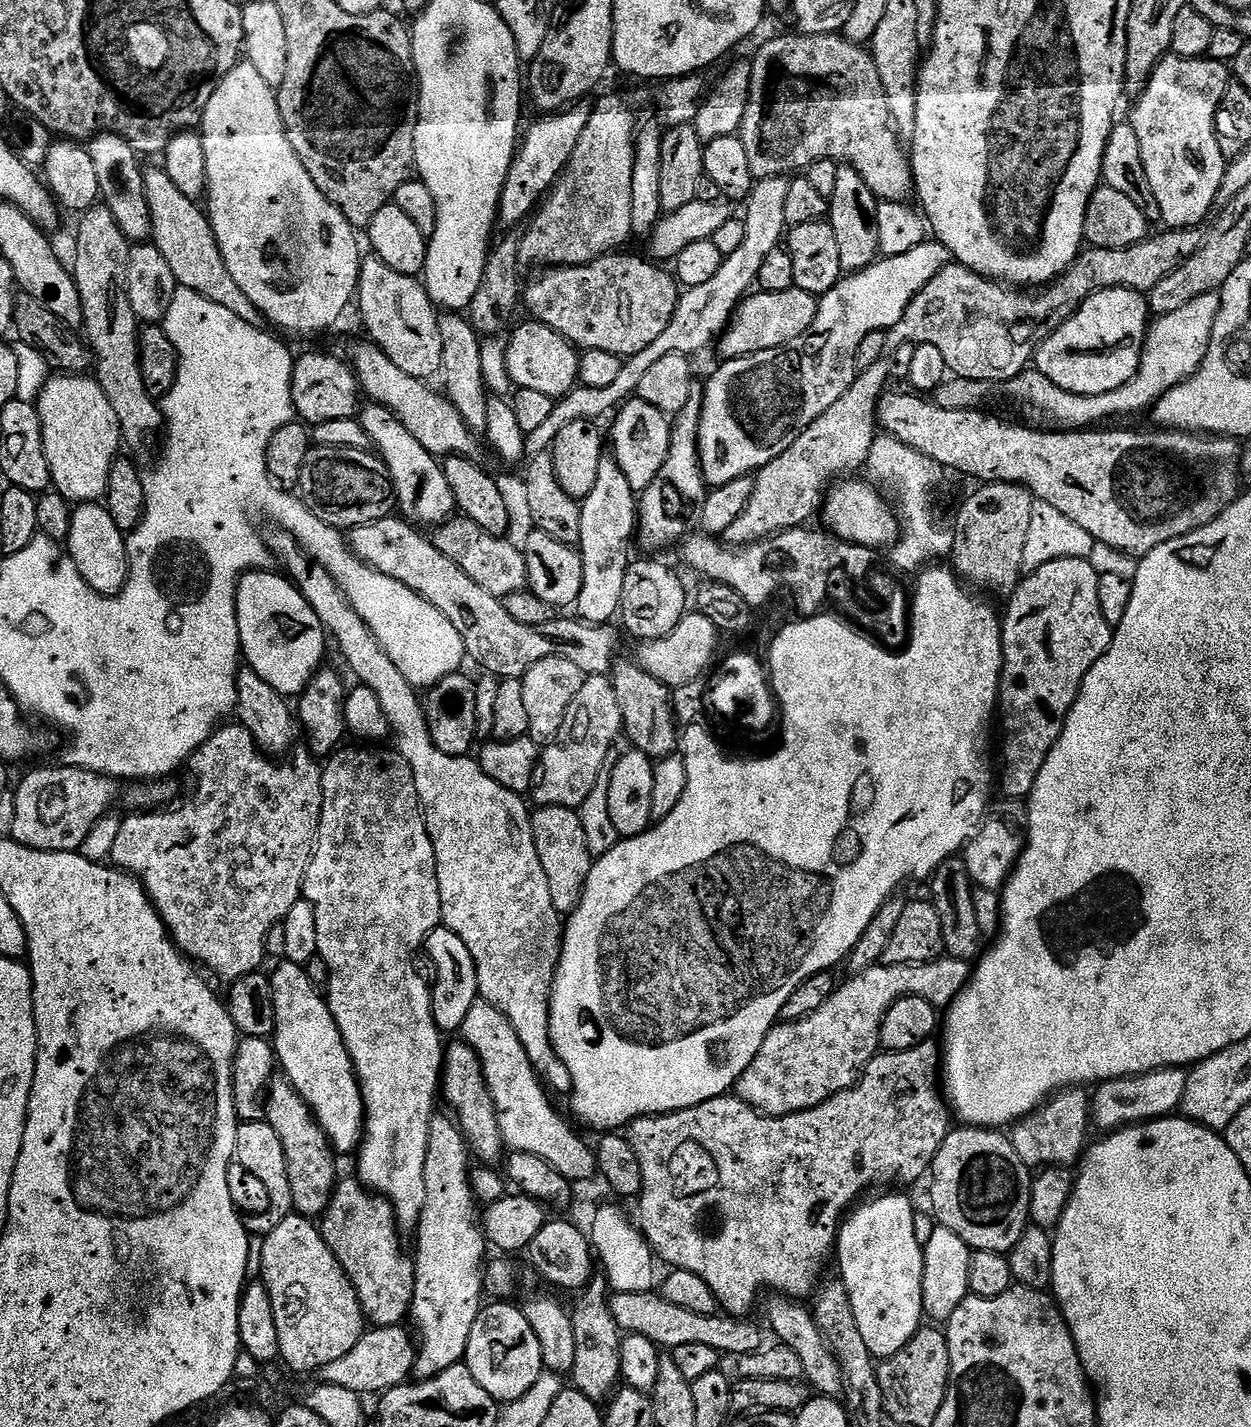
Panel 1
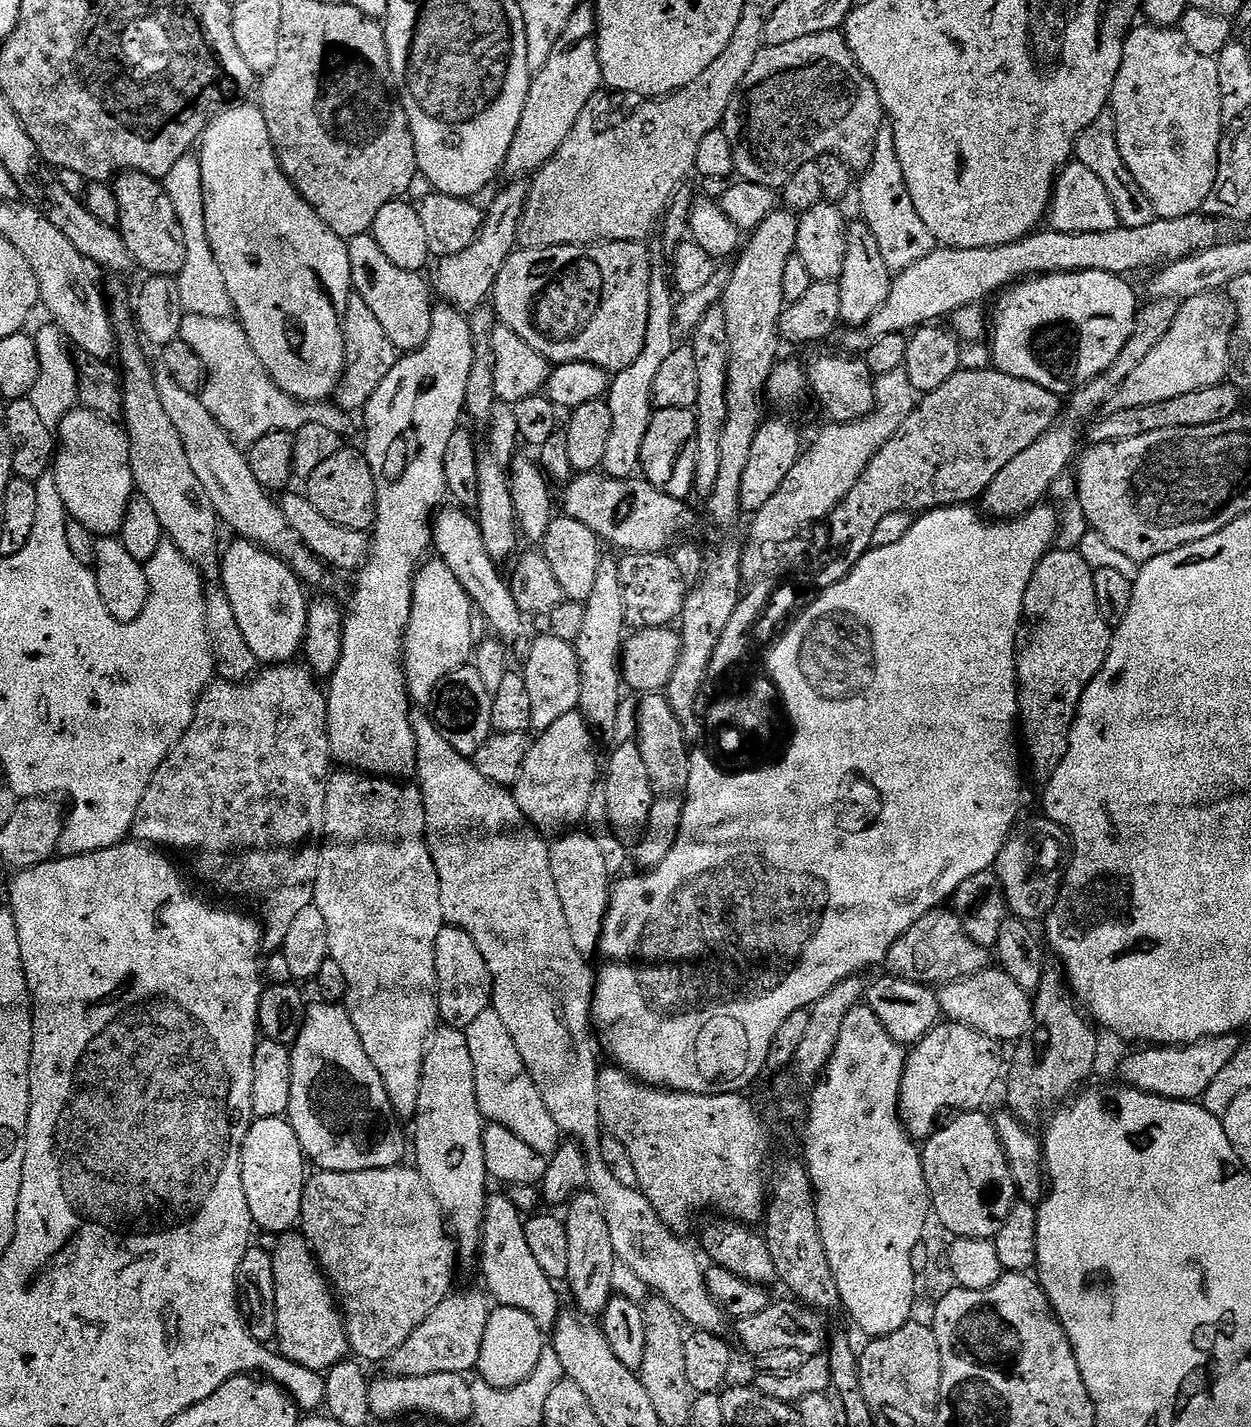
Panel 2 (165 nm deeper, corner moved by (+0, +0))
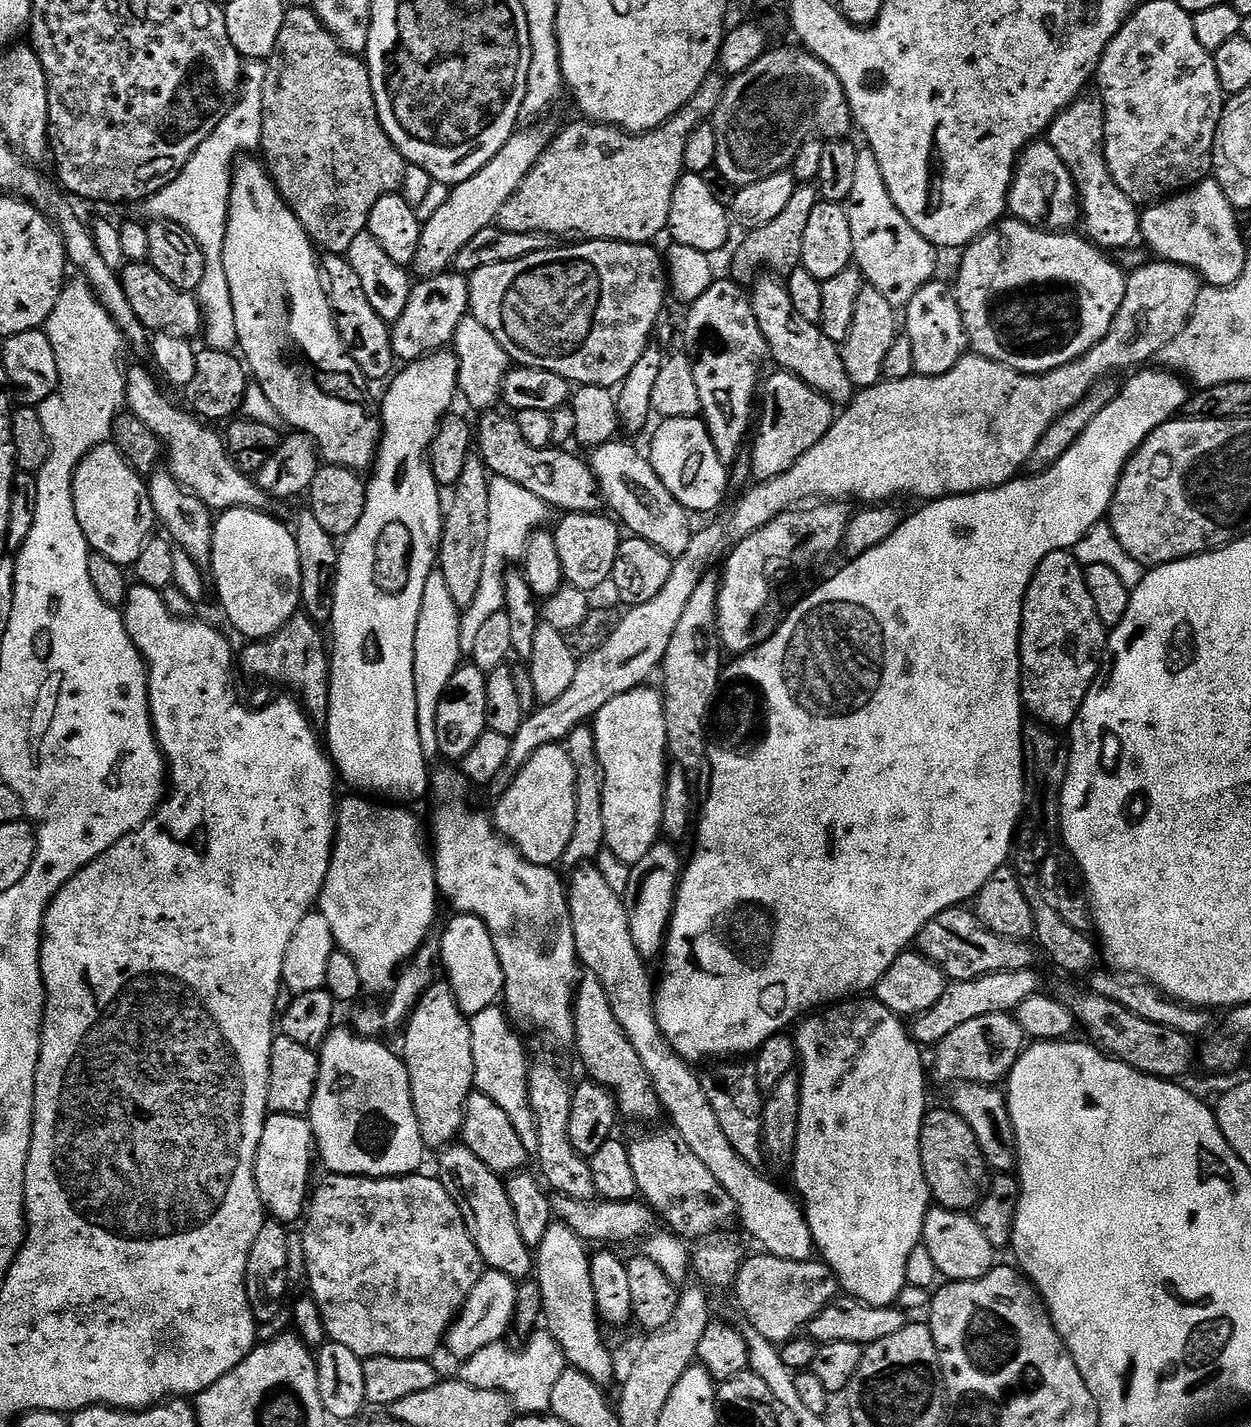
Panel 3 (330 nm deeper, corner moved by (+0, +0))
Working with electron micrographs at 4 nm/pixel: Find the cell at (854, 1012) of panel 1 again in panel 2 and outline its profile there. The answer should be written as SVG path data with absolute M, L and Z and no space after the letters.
M989 966L984 971L967 976L964 980L954 980L943 985L936 992L940 1011L951 1023L965 1024L986 1038L1003 1042L1018 1042L1032 1025L1032 996L1012 981L1010 974L1000 971L999 967Z

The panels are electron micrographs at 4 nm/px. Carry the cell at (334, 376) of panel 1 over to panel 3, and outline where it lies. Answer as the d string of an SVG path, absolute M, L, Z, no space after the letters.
M325 255L322 260L322 272L326 277L336 328L348 348L348 354L354 358L354 362L358 362L358 370L368 381L387 381L398 368L398 361L392 349L389 321L380 317L374 306L370 306L370 298L366 298L366 290L362 290L362 278L354 274L354 266L350 266L350 262L343 255Z

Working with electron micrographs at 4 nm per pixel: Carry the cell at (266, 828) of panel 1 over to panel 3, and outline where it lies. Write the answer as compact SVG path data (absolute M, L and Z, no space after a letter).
M306 614L293 616L283 631L269 636L266 642L252 642L238 660L244 663L244 672L248 676L257 676L260 680L269 680L272 684L281 684L289 688L298 697L299 703L306 709L313 721L323 721L328 715L328 677L330 675L330 648L321 625L314 623Z

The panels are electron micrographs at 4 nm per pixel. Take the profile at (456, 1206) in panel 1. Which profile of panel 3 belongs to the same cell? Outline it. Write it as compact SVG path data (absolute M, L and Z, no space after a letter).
M434 982L424 991L419 1004L413 1008L412 1015L408 1017L403 1032L402 1059L410 1074L412 1105L418 1118L420 1132L426 1138L429 1149L451 1145L459 1137L460 1128L464 1124L464 1107L474 1091L475 1066L470 1022L458 1006L452 988L447 982Z

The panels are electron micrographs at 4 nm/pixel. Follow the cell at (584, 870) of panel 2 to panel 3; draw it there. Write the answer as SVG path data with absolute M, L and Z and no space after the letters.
M586 866L575 872L574 882L569 885L566 895L576 939L576 955L581 965L596 976L598 982L602 982L606 998L610 998L610 1010L614 1010L618 1026L622 1026L626 1038L630 1038L630 1046L638 1050L638 1058L642 1058L642 1066L646 1066L648 1077L652 1080L651 1091L668 1111L675 1135L696 1155L698 1162L702 1162L702 1166L718 1178L722 1190L734 1198L736 1216L756 1239L760 1247L757 1249L774 1258L809 1263L816 1252L816 1243L812 1241L808 1219L804 1217L804 1209L797 1197L783 1192L774 1181L756 1172L760 1170L747 1164L738 1150L730 1146L722 1126L718 1126L718 1117L714 1115L714 1110L710 1110L710 1102L700 1085L700 1076L692 1069L695 1067L683 1060L660 1032L654 1007L654 980L648 977L649 965L638 954L638 946L634 946L627 903L610 890L610 882L606 882L599 867Z

